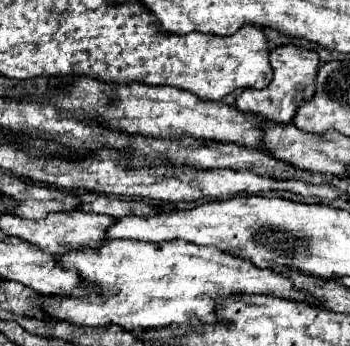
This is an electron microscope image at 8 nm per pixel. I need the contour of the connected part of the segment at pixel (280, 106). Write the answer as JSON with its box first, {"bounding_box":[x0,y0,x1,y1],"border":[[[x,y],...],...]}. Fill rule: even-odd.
{"bounding_box":[235,46,319,124],"border":[[[281,46],[271,52],[271,68],[275,72],[271,84],[263,90],[243,90],[235,102],[241,112],[257,114],[263,120],[273,120],[279,124],[289,124],[303,102],[309,102],[315,94],[319,56],[313,50],[297,46]]]}

